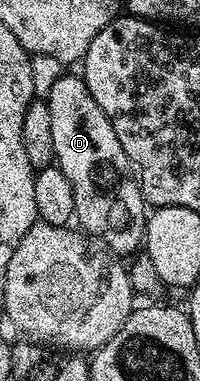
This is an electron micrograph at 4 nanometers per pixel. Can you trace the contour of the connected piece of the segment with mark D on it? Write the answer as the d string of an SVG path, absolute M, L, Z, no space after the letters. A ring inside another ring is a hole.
M81 74L60 76L50 87L48 102L52 113L54 163L72 185L77 226L105 244L113 254L133 256L146 238L148 204L142 198L142 189L116 137L116 129L112 129L104 109L88 93Z

